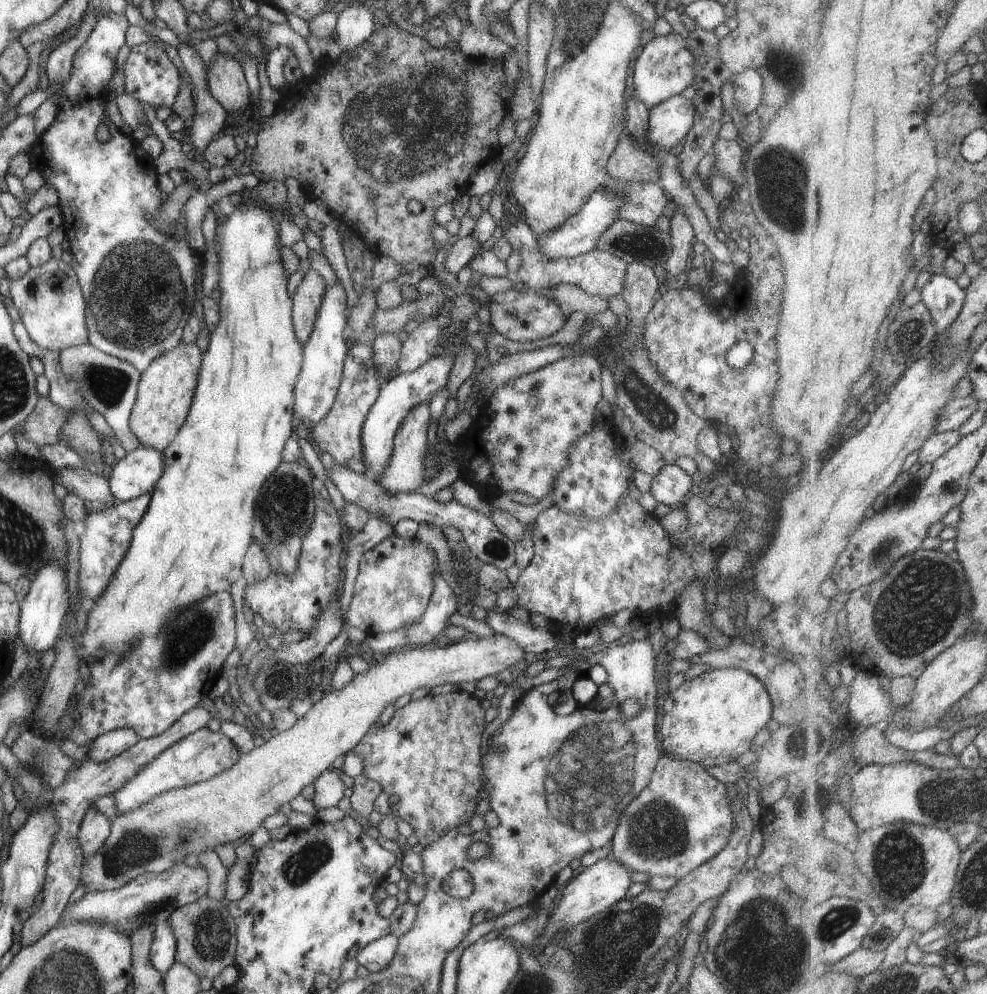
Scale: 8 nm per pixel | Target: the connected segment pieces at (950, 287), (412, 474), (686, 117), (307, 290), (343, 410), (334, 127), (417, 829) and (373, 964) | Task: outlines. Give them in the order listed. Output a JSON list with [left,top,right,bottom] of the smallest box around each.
[[921,274,966,333],[374,404,429,494],[645,95,695,150],[291,267,326,345],[311,338,380,474],[249,25,508,273],[352,690,484,847],[354,934,397,973]]

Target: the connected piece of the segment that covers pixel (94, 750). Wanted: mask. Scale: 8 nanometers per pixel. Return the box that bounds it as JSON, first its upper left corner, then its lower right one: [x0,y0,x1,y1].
[84,728,139,762]

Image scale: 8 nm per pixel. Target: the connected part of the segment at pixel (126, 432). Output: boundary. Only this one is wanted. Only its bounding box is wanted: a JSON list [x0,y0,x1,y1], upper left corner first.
[58,343,140,452]

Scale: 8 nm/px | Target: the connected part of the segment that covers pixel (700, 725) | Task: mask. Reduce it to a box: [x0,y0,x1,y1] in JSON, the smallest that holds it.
[658,667,772,770]

